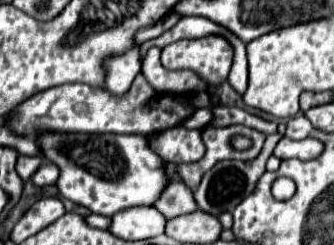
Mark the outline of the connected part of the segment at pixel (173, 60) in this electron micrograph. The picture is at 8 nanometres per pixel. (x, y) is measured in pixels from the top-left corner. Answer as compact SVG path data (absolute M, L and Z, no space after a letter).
M205 36L195 40L180 39L163 48L161 62L169 70L193 70L207 84L219 86L227 80L233 50L221 36Z

